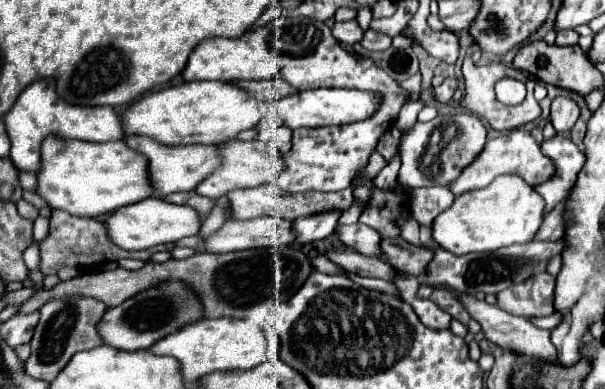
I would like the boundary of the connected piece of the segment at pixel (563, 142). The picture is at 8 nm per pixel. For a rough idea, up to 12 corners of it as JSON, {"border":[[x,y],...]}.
{"border":[[564,134],[540,148],[556,168],[534,186],[546,216],[570,194],[586,158]]}

